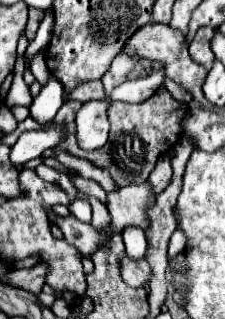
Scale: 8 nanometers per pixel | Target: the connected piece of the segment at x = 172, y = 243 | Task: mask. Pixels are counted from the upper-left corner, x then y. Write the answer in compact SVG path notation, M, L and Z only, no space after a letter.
M177 229L177 231L173 233L169 241L167 253L168 260L170 261L171 259L173 259L173 257L175 257L175 255L178 255L181 251L183 251L184 248L185 248L185 233Z

